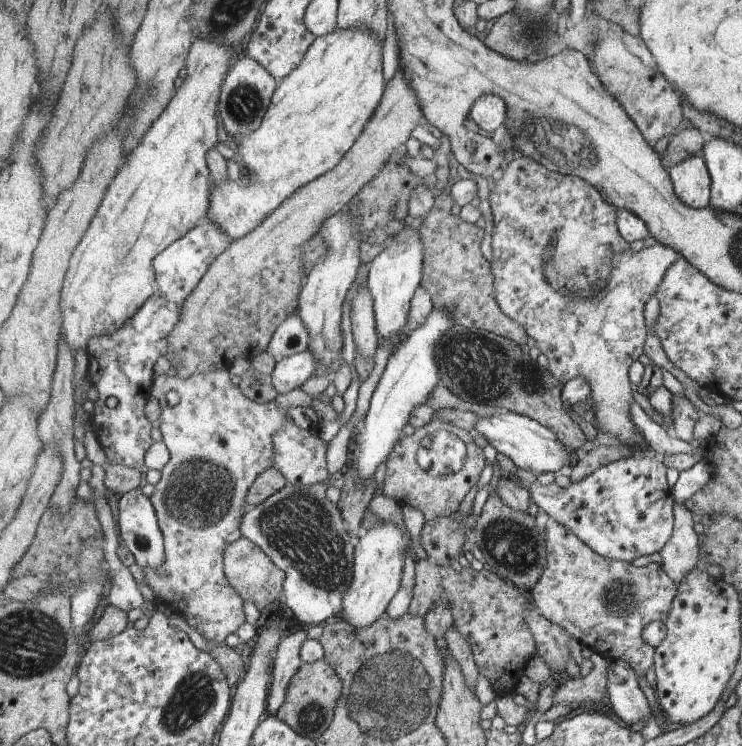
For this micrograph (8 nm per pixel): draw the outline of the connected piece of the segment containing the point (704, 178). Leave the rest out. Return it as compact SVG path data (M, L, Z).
M700 155L677 164L669 171L676 194L687 206L703 209L710 207L712 175Z

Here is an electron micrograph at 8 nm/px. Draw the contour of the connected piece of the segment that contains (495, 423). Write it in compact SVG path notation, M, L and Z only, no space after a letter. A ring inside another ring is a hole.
M512 411L503 412L503 414L489 416L489 418L479 418L476 430L485 436L489 445L511 459L519 469L540 475L543 473L560 474L566 467L570 467L568 463L571 454L565 448L565 444L557 438L553 430L549 430L533 418Z

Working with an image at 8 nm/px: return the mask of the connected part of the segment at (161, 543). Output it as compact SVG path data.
M133 490L123 495L119 501L119 519L121 540L134 555L136 563L142 568L159 568L167 560L167 536L160 526L158 515L151 500L141 490Z

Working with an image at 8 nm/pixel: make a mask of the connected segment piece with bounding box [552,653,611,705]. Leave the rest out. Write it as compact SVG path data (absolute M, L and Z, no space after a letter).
M601 653L594 654L595 670L587 678L569 678L560 673L560 679L565 680L557 692L555 705L583 704L583 702L601 702L608 695L607 670L611 666L610 660Z

